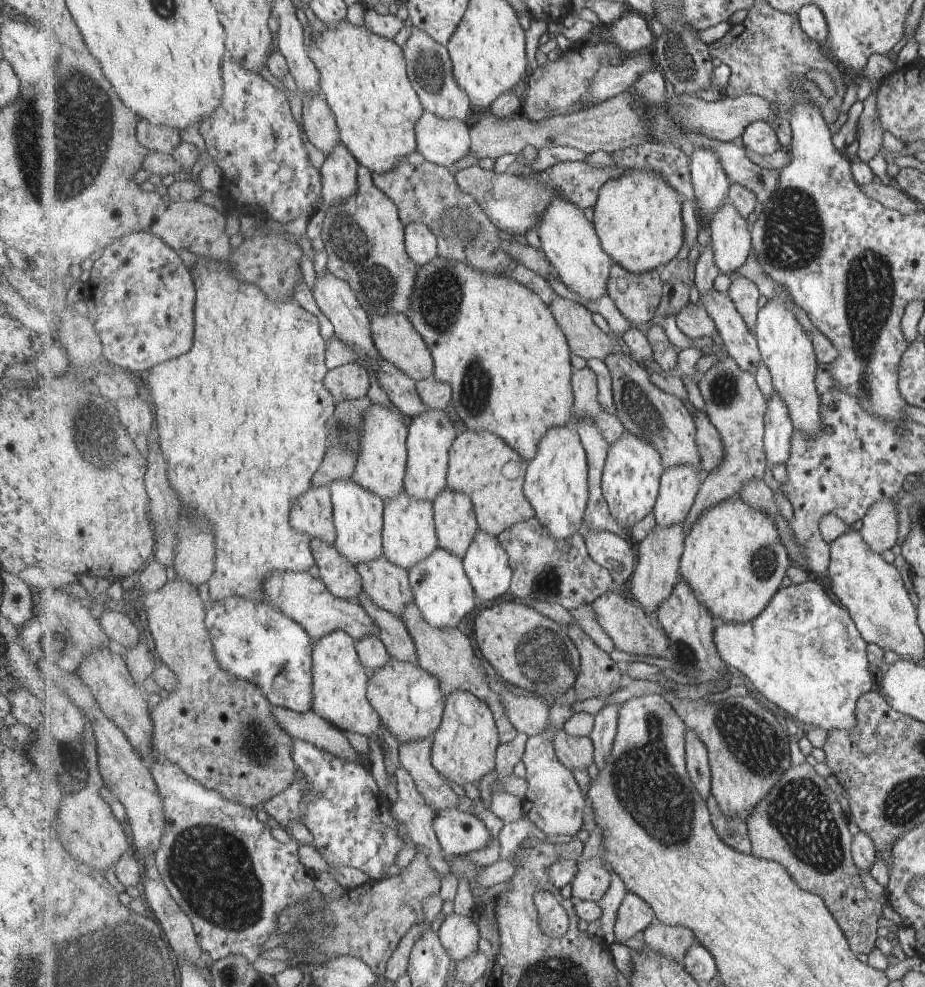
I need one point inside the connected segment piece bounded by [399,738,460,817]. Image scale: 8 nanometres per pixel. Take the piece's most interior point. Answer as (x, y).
(416, 757)

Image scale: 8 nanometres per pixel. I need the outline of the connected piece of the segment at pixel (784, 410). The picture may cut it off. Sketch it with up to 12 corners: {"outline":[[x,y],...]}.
{"outline":[[768,400],[767,467],[785,466],[796,430],[785,400]]}

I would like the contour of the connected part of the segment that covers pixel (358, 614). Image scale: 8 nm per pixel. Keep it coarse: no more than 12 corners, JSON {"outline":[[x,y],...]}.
{"outline":[[273,572],[270,604],[311,638],[381,632],[359,600],[311,572]]}

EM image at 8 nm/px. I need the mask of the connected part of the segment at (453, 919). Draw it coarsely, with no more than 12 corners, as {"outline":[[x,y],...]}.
{"outline":[[452,912],[436,932],[454,964],[479,952],[477,917]]}

